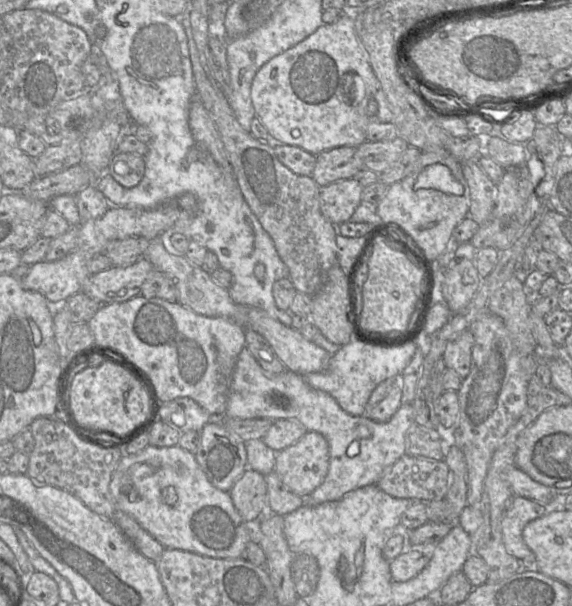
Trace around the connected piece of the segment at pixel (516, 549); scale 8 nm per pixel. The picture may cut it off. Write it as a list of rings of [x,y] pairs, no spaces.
[[[513,496],[501,521],[503,543],[506,551],[525,566],[534,566],[535,555],[522,537],[527,523],[546,514],[545,506],[520,496]]]

